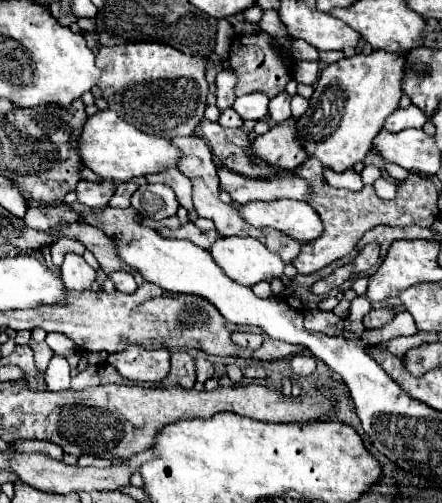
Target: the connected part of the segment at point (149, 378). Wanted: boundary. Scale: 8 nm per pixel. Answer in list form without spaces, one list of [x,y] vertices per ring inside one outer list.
[[[131,344],[123,352],[109,354],[107,362],[117,368],[123,378],[137,380],[137,382],[161,382],[169,370],[171,352],[159,350],[145,350],[143,346]]]

